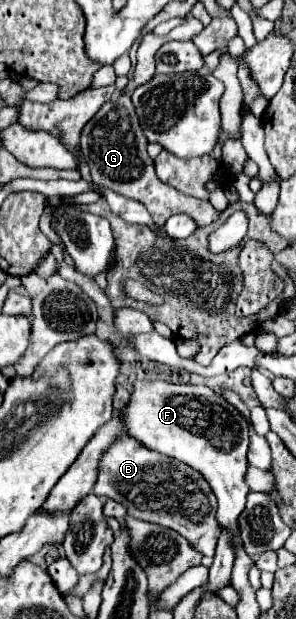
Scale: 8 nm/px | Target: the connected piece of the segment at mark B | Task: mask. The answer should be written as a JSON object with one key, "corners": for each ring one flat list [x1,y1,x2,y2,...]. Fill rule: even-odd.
{"corners":[[120,436,120,440,108,448,100,462,94,494,120,502,128,514,138,520,180,532,198,552,214,556,220,536,220,526,216,524,216,496,196,470,160,452,144,448,136,438]]}

